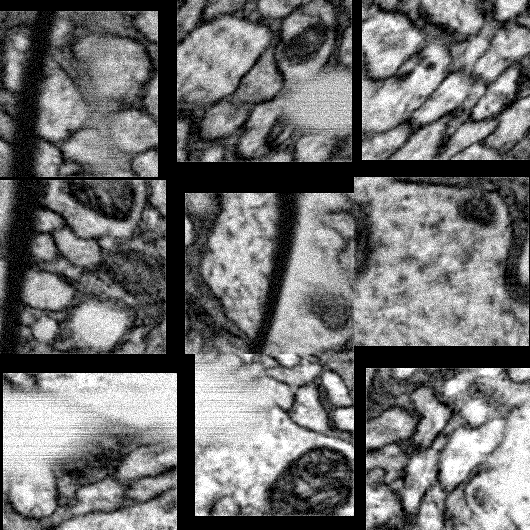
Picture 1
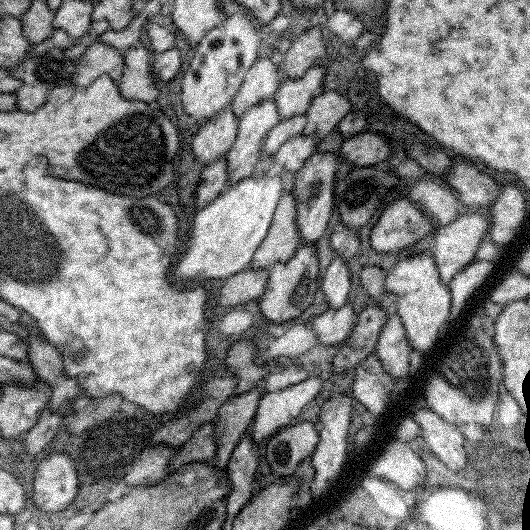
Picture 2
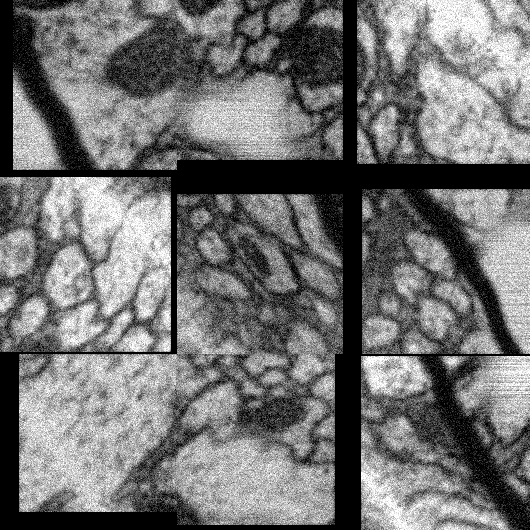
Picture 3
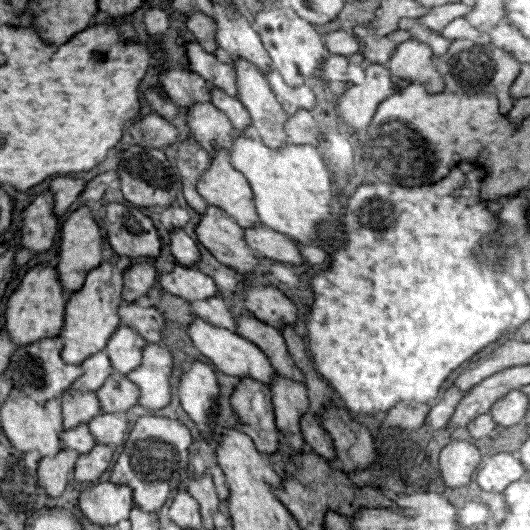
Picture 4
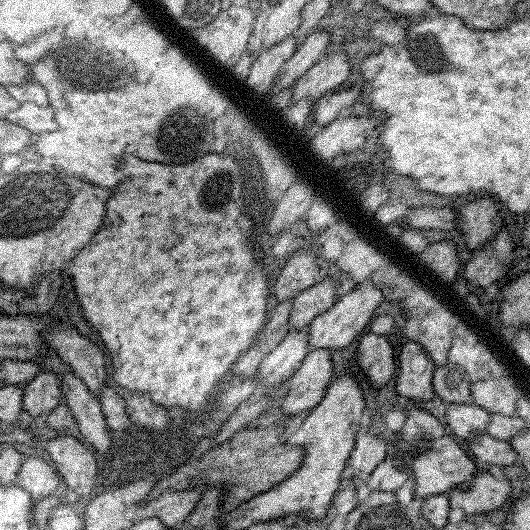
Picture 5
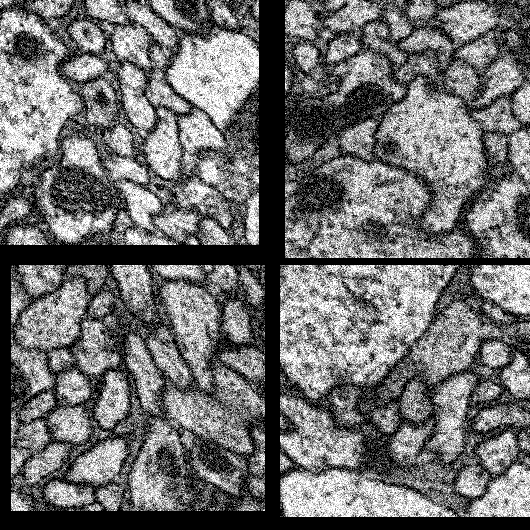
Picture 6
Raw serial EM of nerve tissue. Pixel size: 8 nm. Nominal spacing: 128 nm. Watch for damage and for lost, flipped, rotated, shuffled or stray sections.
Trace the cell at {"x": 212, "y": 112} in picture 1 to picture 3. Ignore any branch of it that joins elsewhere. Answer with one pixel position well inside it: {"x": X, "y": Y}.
{"x": 316, "y": 276}

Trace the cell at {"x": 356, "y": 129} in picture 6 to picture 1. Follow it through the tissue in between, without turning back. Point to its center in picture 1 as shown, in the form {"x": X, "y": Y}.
{"x": 311, "y": 414}

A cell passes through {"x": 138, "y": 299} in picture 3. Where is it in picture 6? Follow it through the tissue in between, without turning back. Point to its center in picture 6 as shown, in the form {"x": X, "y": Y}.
{"x": 98, "y": 352}

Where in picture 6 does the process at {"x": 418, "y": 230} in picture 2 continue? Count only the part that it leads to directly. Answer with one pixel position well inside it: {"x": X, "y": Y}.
{"x": 75, "y": 200}

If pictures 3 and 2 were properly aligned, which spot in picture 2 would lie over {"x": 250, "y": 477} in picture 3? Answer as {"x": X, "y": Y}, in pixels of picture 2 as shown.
{"x": 61, "y": 128}

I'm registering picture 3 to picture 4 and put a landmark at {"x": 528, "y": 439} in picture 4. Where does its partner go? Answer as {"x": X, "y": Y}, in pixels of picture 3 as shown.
{"x": 522, "y": 457}

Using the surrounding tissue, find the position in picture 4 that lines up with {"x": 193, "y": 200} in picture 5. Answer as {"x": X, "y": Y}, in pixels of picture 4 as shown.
{"x": 393, "y": 221}

